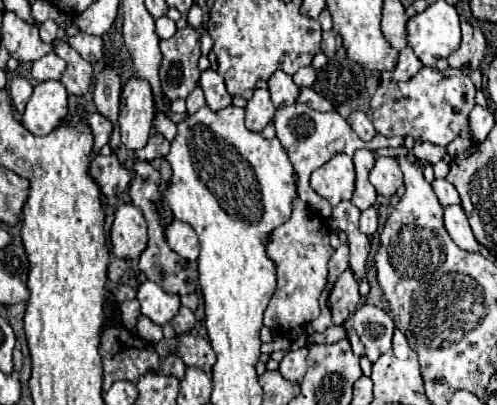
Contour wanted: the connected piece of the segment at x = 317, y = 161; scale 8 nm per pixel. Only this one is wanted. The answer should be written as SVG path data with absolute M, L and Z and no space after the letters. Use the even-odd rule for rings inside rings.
M291 104L285 108L279 108L275 114L275 128L277 128L277 138L283 144L283 148L289 152L289 158L295 166L295 172L299 176L299 198L315 208L323 218L329 218L331 214L331 204L321 198L319 194L315 194L309 186L309 176L315 168L323 166L325 162L329 162L335 154L345 152L347 156L353 156L355 150L359 148L379 149L382 147L400 147L404 145L403 137L384 137L377 134L370 142L361 142L359 136L355 136L353 128L347 124L347 120L339 114L339 112L315 112L313 108L309 108L307 104Z

